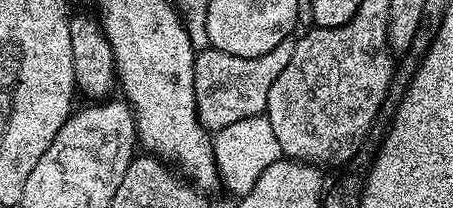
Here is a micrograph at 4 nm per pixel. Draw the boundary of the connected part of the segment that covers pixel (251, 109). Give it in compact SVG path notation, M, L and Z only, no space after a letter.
M290 38L255 58L236 57L212 47L200 50L194 61L194 93L204 127L218 131L245 117L262 114L267 108L270 86L289 65L294 48L295 39Z

